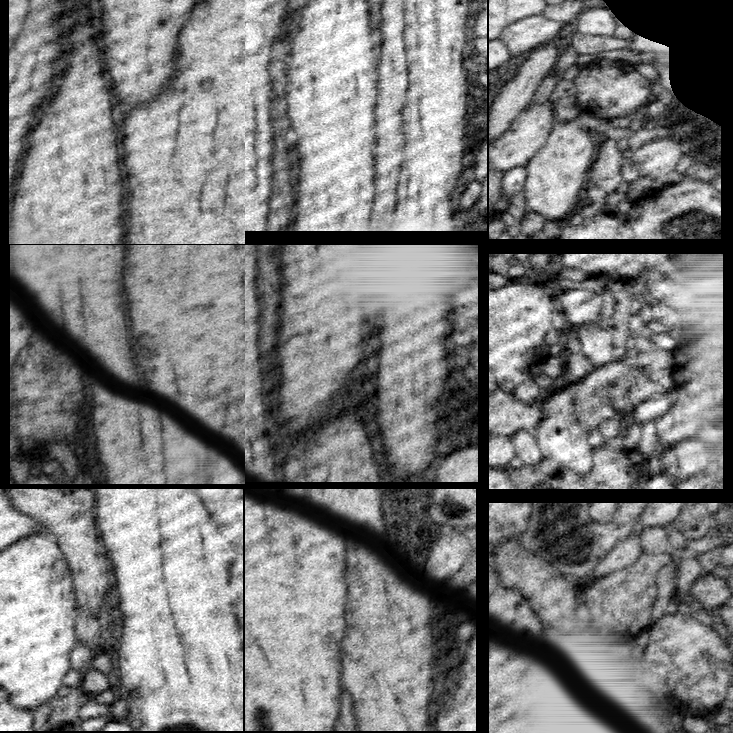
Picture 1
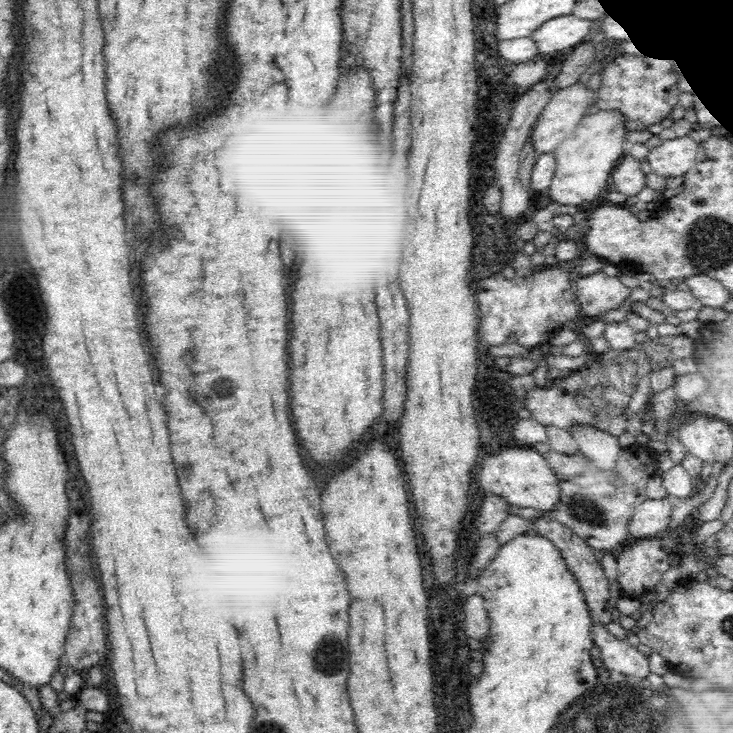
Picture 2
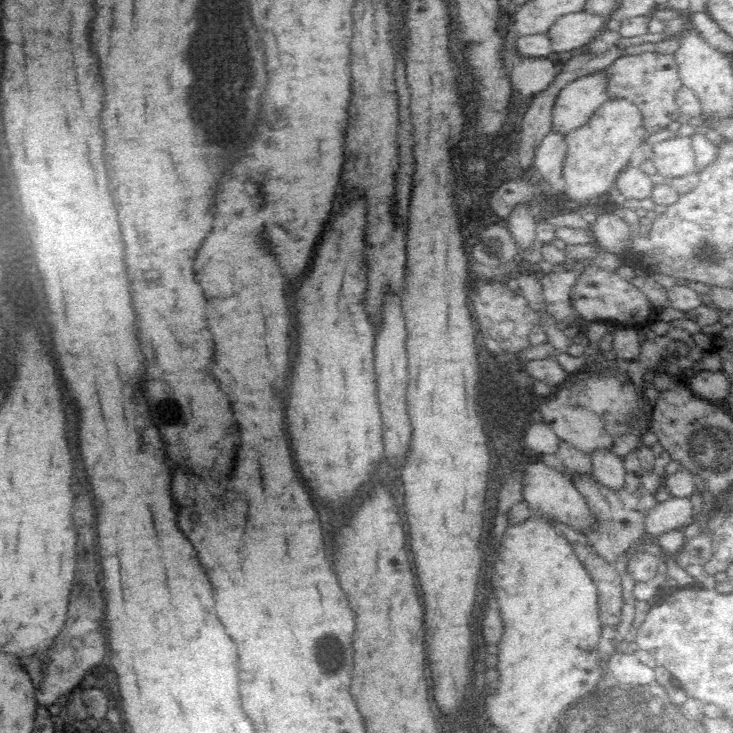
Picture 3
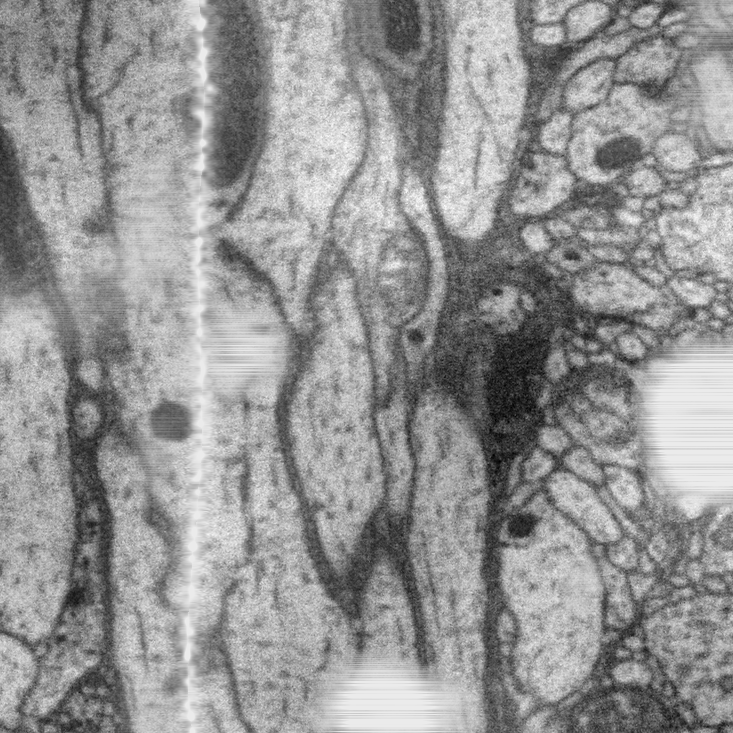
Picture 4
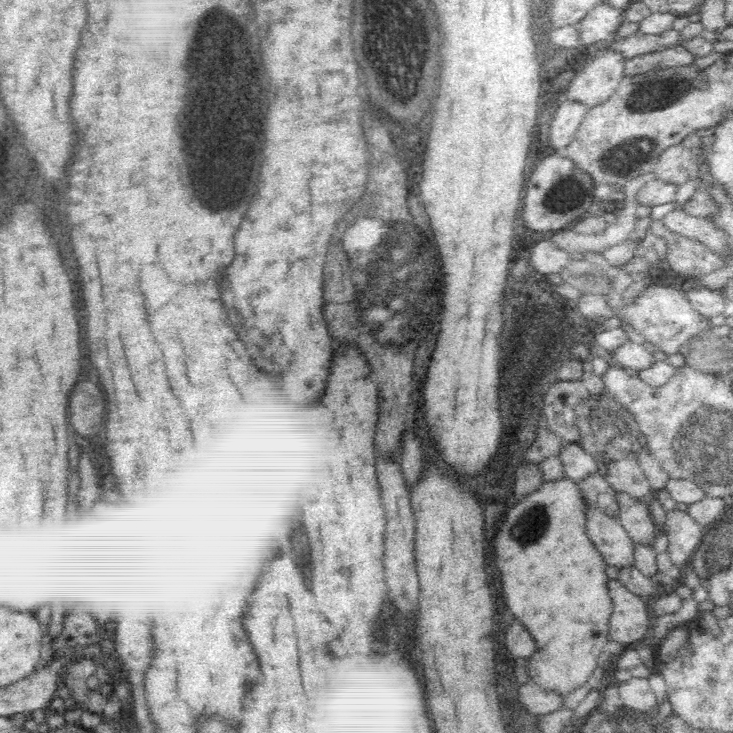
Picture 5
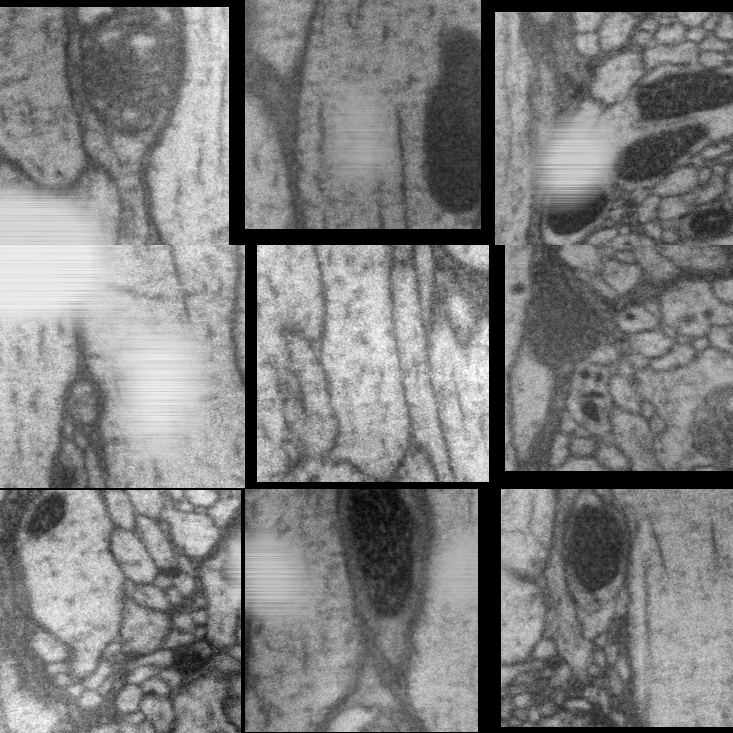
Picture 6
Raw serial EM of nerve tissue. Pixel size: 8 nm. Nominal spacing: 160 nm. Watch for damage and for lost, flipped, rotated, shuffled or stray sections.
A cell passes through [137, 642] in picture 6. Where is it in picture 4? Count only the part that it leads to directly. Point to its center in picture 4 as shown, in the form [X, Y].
[621, 613]

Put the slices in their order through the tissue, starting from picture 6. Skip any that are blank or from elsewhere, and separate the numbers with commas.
6, 5, 4, 3, 2, 1

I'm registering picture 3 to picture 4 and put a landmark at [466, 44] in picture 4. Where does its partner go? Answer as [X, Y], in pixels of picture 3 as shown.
[466, 51]

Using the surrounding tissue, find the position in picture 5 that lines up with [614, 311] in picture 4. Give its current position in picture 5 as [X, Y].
[614, 318]

